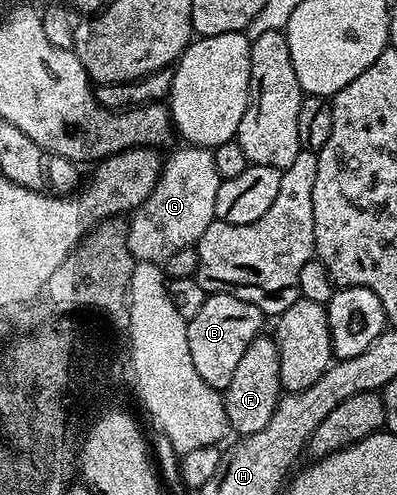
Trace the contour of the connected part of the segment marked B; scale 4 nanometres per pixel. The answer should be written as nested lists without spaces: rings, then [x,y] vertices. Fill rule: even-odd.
[[[222,292],[206,295],[199,314],[187,322],[187,350],[191,354],[191,362],[195,362],[195,370],[199,370],[199,378],[203,378],[207,386],[223,390],[227,382],[231,382],[247,346],[251,346],[253,339],[262,331],[261,320],[263,314],[259,306],[243,302],[243,298]]]

